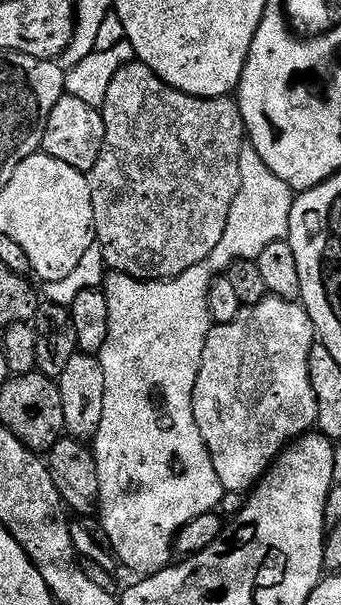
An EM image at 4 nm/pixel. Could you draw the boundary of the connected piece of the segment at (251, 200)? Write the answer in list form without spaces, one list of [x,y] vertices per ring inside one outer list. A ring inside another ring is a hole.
[[[245,147],[239,155],[239,170],[242,186],[231,205],[223,239],[211,255],[169,280],[141,281],[114,272],[104,279],[109,330],[107,343],[103,343],[99,354],[105,384],[103,423],[99,423],[91,448],[99,471],[99,518],[105,528],[104,540],[116,560],[134,569],[137,575],[157,573],[170,564],[175,557],[175,542],[181,529],[199,519],[199,515],[214,512],[221,497],[226,496],[215,463],[195,423],[193,410],[195,379],[211,328],[209,288],[214,278],[222,276],[233,262],[256,261],[265,247],[288,238],[291,207],[295,200],[294,190],[259,159],[259,151]]]

